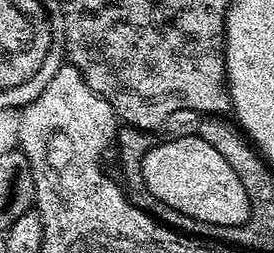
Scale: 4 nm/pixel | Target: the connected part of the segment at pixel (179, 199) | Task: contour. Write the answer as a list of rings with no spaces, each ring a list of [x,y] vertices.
[[[187,134],[184,138],[171,138],[168,142],[152,145],[151,149],[143,155],[143,182],[149,188],[157,200],[164,202],[169,208],[173,208],[179,214],[189,216],[198,222],[205,224],[217,224],[218,226],[240,226],[249,220],[251,205],[245,184],[233,172],[229,160],[221,156],[213,144],[209,144],[203,137]]]

